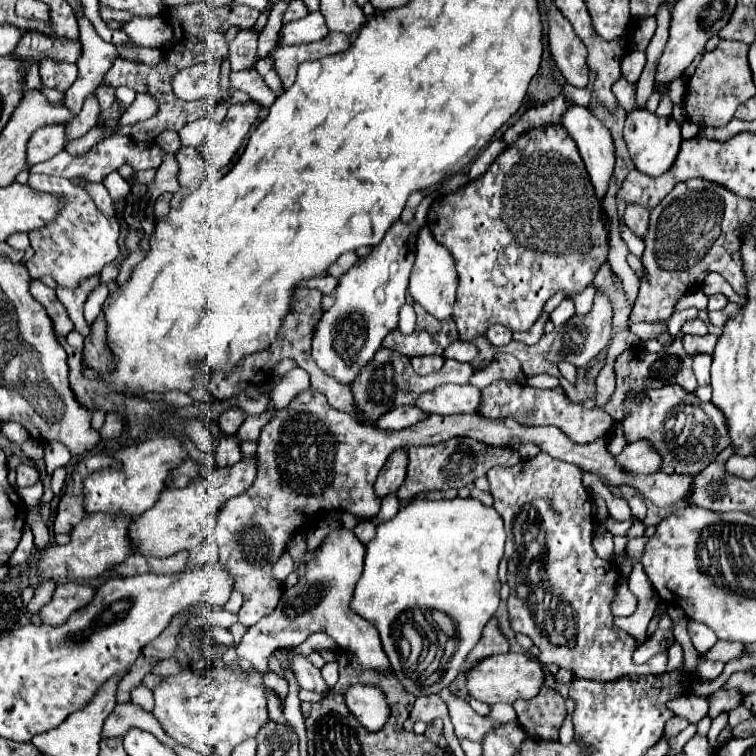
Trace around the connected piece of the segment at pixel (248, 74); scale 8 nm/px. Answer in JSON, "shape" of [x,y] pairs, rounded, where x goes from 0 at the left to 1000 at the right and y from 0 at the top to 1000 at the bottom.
{"shape":[[[323,91],[315,97],[304,97],[304,110],[307,110],[307,118],[323,120],[331,131],[341,134],[349,142],[357,142],[365,131],[365,126],[354,118],[354,112],[347,107],[339,91]]]}

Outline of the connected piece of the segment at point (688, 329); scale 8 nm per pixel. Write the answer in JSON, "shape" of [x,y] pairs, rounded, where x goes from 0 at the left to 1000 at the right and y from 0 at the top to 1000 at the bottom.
{"shape":[[[915,422],[915,425],[907,425],[902,430],[902,440],[913,440],[913,443],[934,443],[937,440],[937,433],[931,425],[926,422]]]}

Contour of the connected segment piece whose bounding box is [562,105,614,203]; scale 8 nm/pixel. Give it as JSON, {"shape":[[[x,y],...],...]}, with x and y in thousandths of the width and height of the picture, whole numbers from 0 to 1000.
{"shape":[[[767,139],[754,142],[754,144],[743,152],[743,165],[746,165],[749,173],[754,176],[754,181],[762,187],[765,200],[767,200],[767,205],[770,205],[770,213],[772,213],[772,218],[775,218],[775,226],[778,226],[778,231],[780,231],[780,239],[783,239],[783,245],[786,245],[788,261],[791,261],[791,266],[796,269],[799,261],[802,261],[802,253],[804,253],[804,242],[807,242],[810,226],[812,226],[812,189],[810,189],[807,173],[804,173],[775,142],[767,142]]]}

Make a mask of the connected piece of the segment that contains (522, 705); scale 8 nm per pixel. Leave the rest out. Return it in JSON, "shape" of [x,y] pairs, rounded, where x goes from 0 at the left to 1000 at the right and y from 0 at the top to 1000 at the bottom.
{"shape":[[[717,909],[706,925],[683,927],[680,938],[685,943],[685,956],[690,964],[720,980],[738,980],[738,967],[749,951],[746,922],[728,909]]]}

